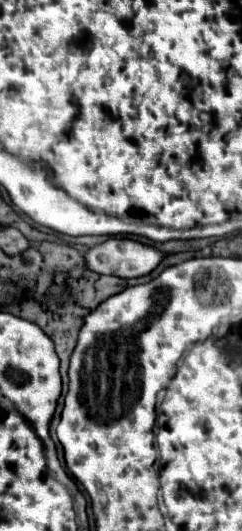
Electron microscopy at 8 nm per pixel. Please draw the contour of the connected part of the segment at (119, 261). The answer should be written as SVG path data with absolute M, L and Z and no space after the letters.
M111 237L85 253L85 263L99 275L115 275L135 279L151 273L165 255L149 245L133 239Z

